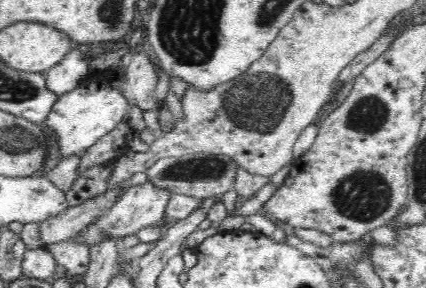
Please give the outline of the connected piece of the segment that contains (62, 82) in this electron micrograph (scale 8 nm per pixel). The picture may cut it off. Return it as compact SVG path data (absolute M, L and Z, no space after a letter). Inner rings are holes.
M71 49L64 58L43 73L46 90L58 98L75 89L89 72L89 62L85 53Z

